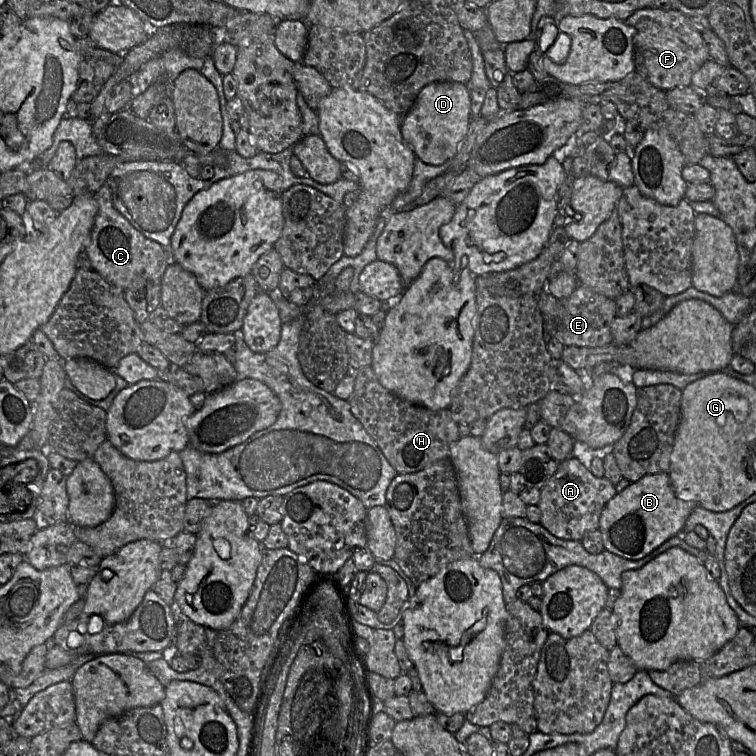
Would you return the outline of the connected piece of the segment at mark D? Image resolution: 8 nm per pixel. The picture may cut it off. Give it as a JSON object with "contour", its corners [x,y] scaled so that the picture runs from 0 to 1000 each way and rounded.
{"contour":[[[573,108],[557,118],[546,140],[530,161],[530,176],[550,208],[569,218],[599,209],[615,183],[623,160],[623,127],[616,111]]]}

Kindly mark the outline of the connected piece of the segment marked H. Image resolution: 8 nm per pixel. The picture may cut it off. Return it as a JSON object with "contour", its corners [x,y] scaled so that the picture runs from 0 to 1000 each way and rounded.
{"contour":[[[492,484],[480,485],[470,492],[468,516],[460,532],[466,548],[478,558],[513,611],[529,627],[549,626],[579,608],[594,606],[597,590],[608,579],[607,561],[599,554],[594,540],[574,544],[529,526],[503,508]]]}

